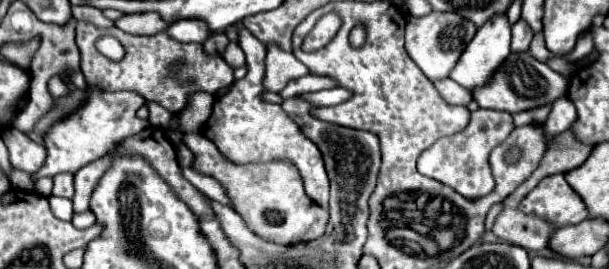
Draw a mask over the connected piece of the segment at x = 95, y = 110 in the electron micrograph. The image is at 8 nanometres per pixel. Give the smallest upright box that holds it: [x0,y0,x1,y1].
[32,88,148,182]

